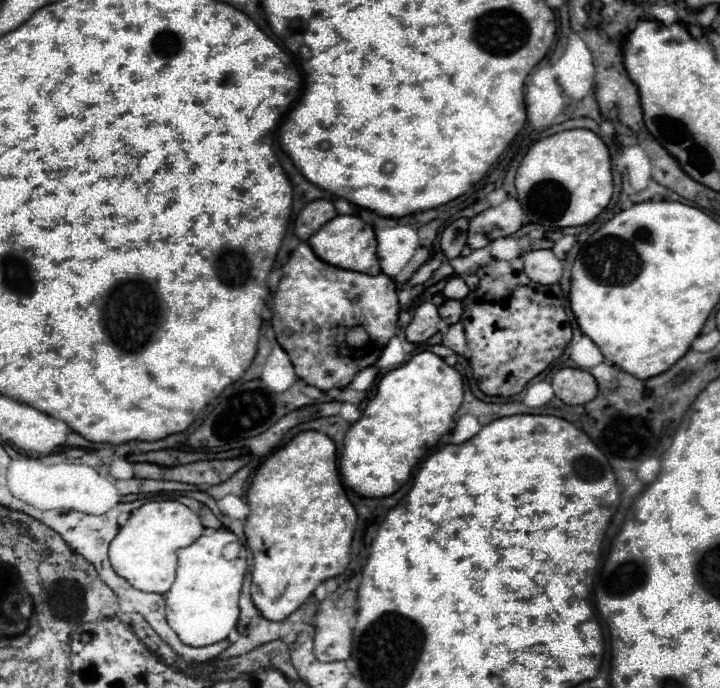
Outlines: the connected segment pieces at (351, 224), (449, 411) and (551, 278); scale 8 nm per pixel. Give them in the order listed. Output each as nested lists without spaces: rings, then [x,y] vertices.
[[[336,216],[334,220],[326,222],[310,240],[308,240],[310,248],[314,250],[314,254],[328,262],[330,266],[336,268],[346,268],[346,270],[356,270],[356,272],[364,272],[364,274],[378,274],[380,272],[380,264],[378,264],[378,256],[376,256],[376,236],[374,236],[374,228],[370,224],[366,224],[362,218],[358,216]]]
[[[420,352],[410,362],[390,370],[378,382],[376,396],[364,408],[362,418],[354,422],[344,436],[344,448],[338,462],[342,482],[366,498],[392,496],[410,478],[412,468],[450,430],[460,404],[462,404],[462,376],[432,352]]]
[[[532,250],[522,256],[524,272],[536,284],[556,284],[562,276],[562,262],[552,250]]]

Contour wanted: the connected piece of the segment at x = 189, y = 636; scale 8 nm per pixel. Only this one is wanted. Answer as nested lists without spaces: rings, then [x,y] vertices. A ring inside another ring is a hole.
[[[226,528],[220,530],[204,530],[204,534],[190,546],[178,550],[178,570],[172,588],[166,592],[166,620],[170,628],[178,634],[178,638],[188,646],[210,646],[224,638],[228,638],[230,630],[238,624],[238,596],[242,590],[244,574],[246,574],[246,554],[240,552],[238,558],[228,560],[224,556],[224,548],[232,542],[238,542],[238,536]]]

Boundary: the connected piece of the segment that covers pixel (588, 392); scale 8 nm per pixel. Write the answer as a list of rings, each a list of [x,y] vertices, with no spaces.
[[[580,368],[558,370],[552,376],[552,388],[554,388],[554,394],[564,404],[570,404],[570,406],[586,404],[598,392],[598,384],[596,384],[594,376],[586,370],[580,370]]]

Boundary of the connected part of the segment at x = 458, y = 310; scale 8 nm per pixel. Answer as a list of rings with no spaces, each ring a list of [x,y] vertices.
[[[444,300],[440,306],[440,316],[446,324],[456,324],[462,316],[462,304],[458,300]]]

